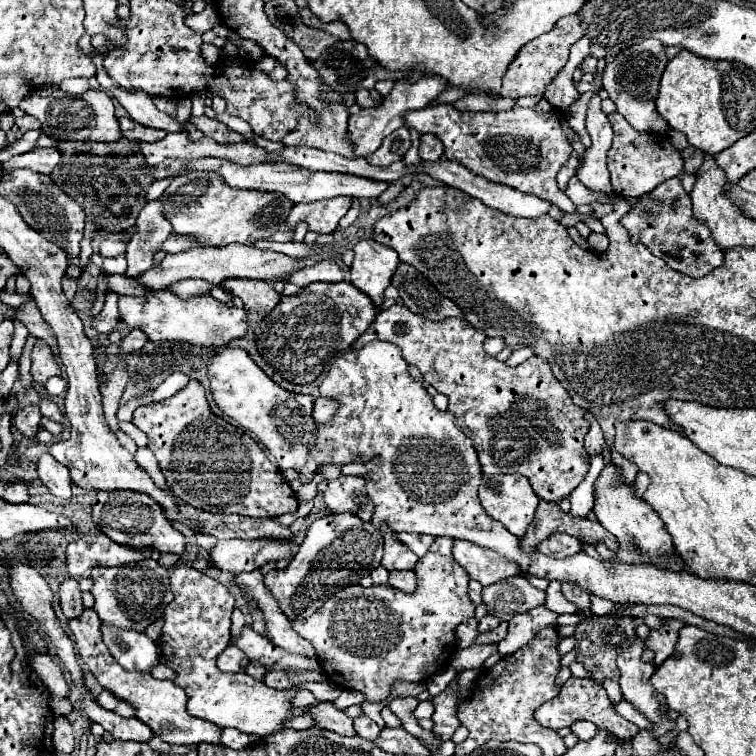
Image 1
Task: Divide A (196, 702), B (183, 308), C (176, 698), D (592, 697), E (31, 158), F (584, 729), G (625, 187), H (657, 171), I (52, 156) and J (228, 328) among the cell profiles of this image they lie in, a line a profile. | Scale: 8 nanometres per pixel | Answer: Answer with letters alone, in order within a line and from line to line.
A
B J
C
D
E I
F
G H

